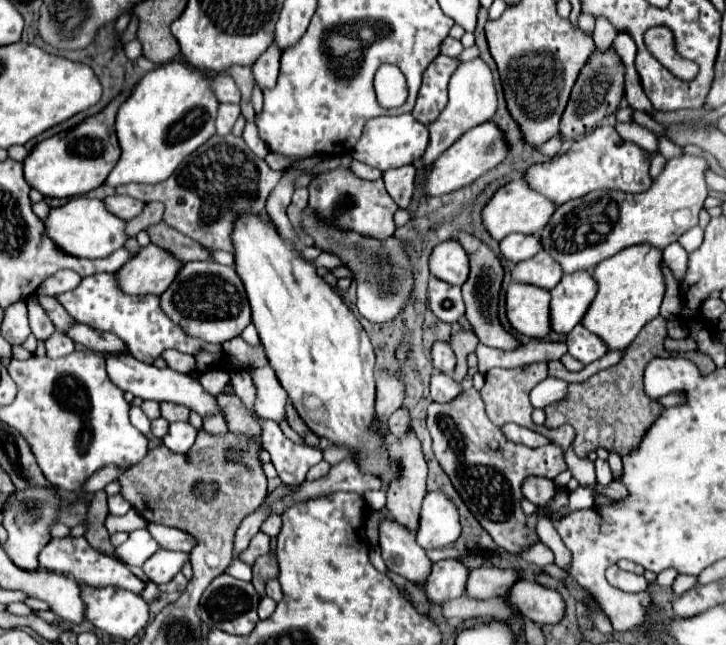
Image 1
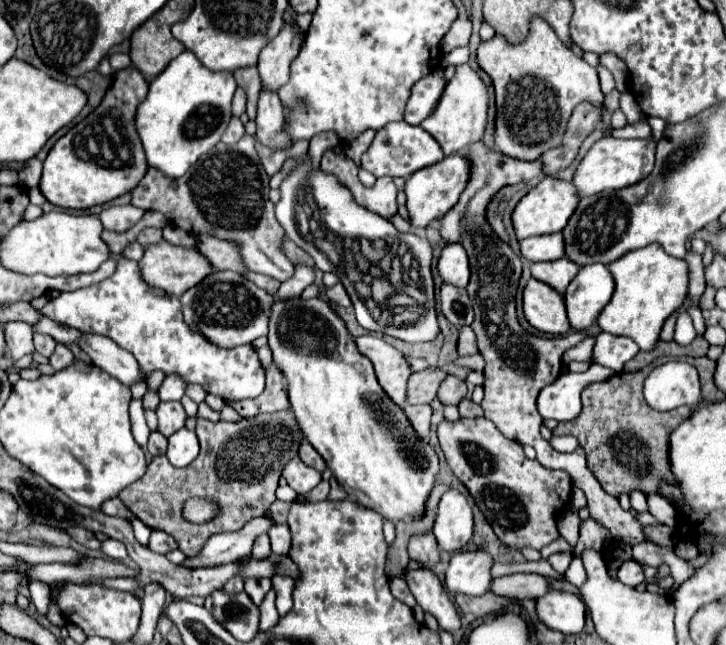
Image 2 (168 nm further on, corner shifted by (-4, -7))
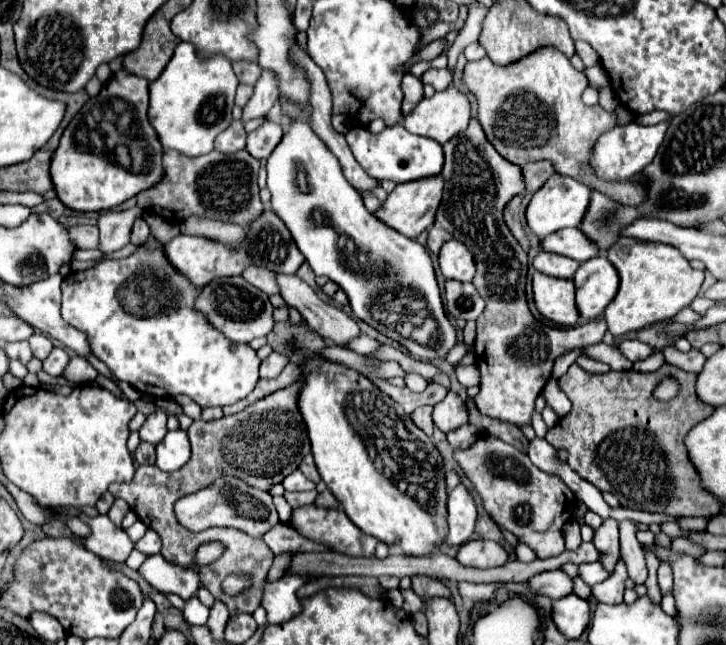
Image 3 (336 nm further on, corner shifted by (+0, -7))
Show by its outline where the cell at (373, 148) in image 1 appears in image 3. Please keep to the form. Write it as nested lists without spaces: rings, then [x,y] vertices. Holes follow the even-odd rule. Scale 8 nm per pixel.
[[[396,124],[392,128],[384,128],[382,132],[374,134],[364,126],[356,126],[346,134],[346,142],[356,156],[356,162],[376,180],[392,180],[396,184],[412,182],[420,178],[438,176],[442,172],[444,164],[444,152],[442,146],[434,140],[428,140],[424,136],[410,134],[402,124]]]

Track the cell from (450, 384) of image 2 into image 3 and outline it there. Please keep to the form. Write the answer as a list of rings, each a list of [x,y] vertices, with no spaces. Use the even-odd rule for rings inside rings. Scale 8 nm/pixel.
[[[448,392],[444,402],[434,406],[434,426],[440,428],[444,434],[468,424],[468,410],[466,404],[458,398],[458,394]]]

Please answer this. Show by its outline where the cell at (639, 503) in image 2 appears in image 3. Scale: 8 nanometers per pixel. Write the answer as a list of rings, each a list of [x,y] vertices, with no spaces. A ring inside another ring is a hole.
[[[668,522],[668,524],[662,524],[660,528],[662,528],[662,532],[670,534],[672,538],[686,538],[690,532],[694,532],[694,530],[684,530],[684,528],[680,528],[678,524],[672,524],[672,522]]]

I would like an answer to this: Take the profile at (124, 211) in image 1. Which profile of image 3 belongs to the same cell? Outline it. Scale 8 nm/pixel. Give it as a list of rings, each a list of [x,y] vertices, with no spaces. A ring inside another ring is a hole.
[[[130,208],[130,210],[108,210],[98,218],[98,228],[100,228],[100,244],[98,248],[102,252],[114,252],[124,248],[130,242],[130,230],[134,220],[142,216],[142,210]]]

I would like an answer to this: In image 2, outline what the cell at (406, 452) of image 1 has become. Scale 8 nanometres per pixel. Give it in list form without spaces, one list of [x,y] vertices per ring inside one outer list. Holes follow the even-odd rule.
[[[430,530],[410,538],[408,554],[410,554],[412,560],[424,562],[424,568],[430,568],[430,570],[440,562],[440,550],[438,550],[436,538],[434,538],[434,534]]]

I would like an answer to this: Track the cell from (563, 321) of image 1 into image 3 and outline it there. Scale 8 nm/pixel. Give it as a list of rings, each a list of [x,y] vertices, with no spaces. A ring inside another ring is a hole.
[[[604,256],[584,262],[574,274],[576,304],[582,318],[598,318],[618,292],[618,272]]]

